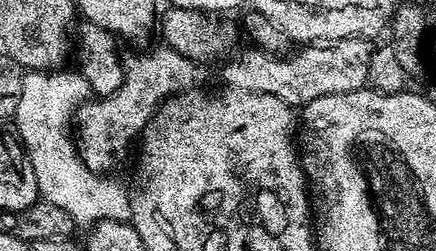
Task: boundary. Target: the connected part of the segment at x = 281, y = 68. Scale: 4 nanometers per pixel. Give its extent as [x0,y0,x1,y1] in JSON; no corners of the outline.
[223,39,374,109]

